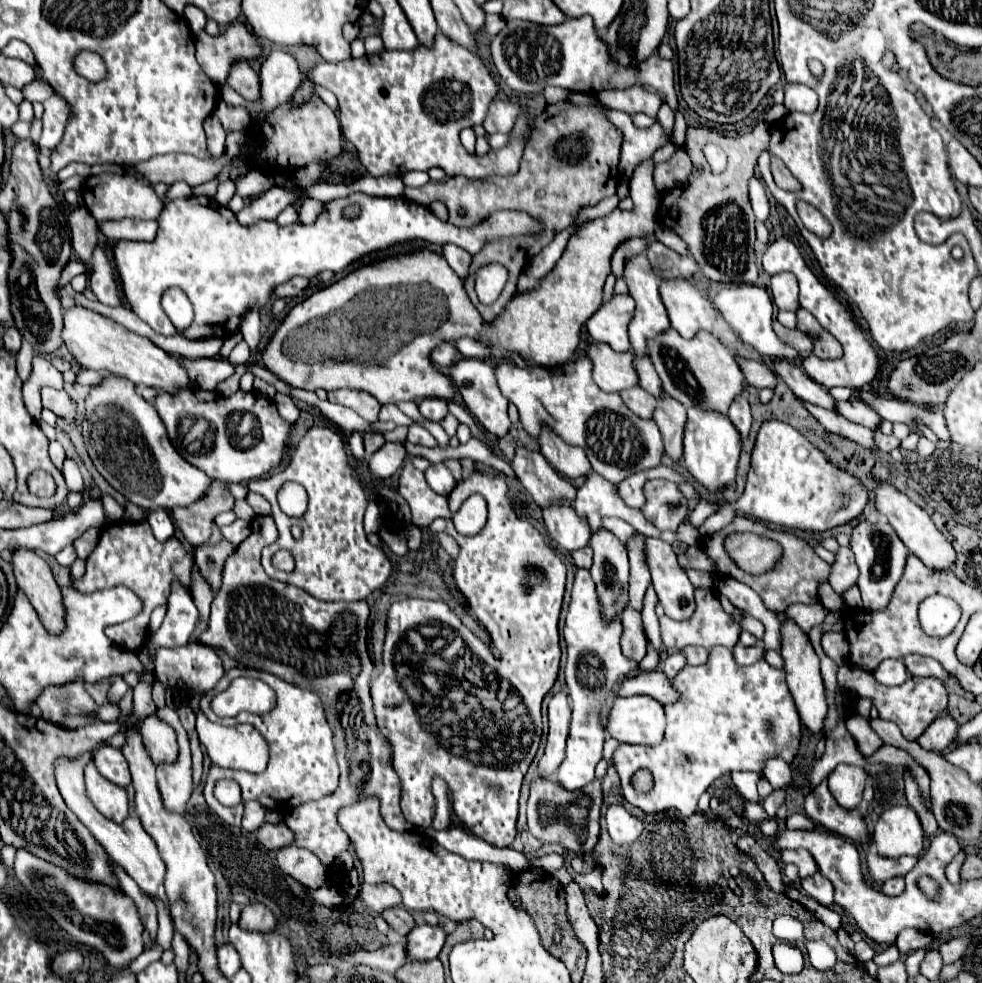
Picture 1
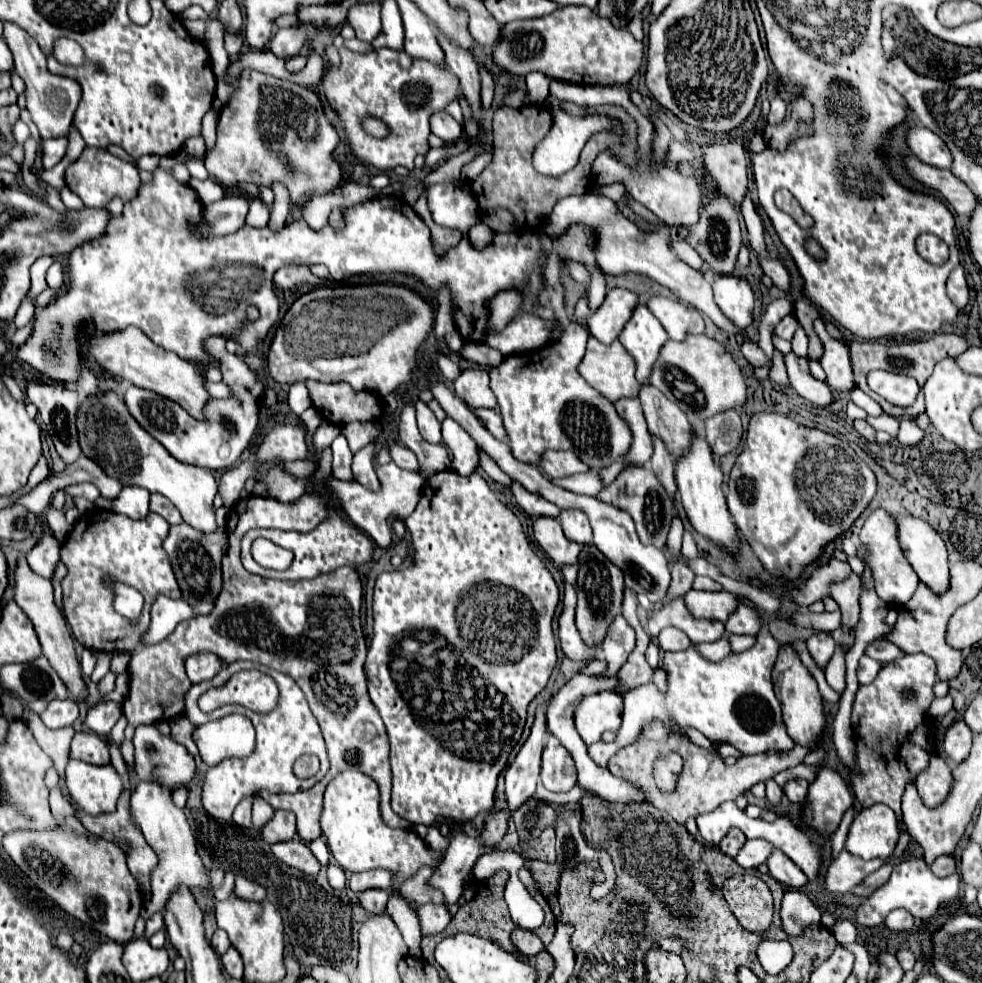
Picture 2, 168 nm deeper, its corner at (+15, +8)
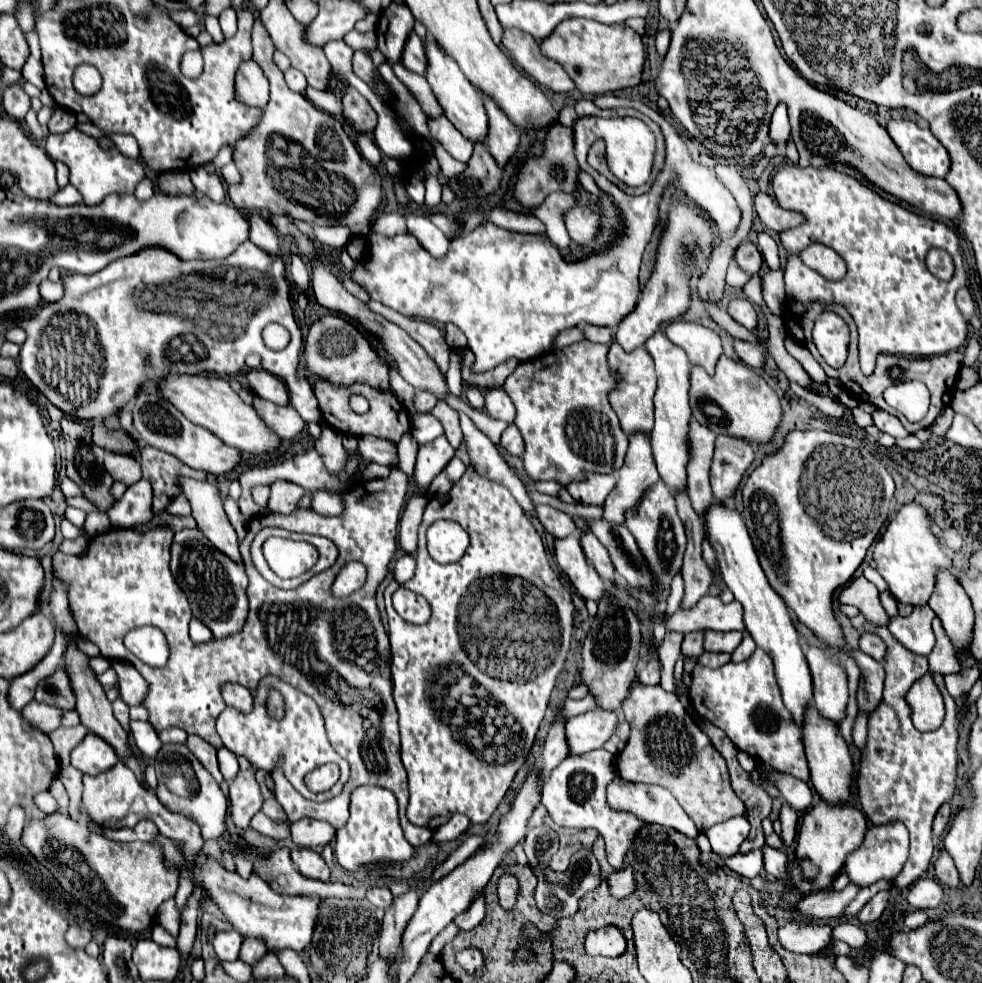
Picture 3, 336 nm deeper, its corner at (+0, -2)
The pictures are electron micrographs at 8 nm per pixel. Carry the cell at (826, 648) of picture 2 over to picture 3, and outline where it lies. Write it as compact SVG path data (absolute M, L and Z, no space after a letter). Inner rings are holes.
M808 646L806 658L814 680L814 708L822 718L840 724L846 718L848 704L846 670L840 658L816 646Z

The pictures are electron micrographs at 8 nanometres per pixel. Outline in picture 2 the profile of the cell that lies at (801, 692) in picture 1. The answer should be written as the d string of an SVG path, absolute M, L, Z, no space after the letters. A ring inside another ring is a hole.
M783 644L779 648L779 656L773 668L773 686L775 694L783 708L783 720L787 724L789 736L797 744L805 744L815 748L821 740L821 732L825 728L825 714L823 714L823 698L819 694L815 678L809 674L809 670L803 666L797 650L791 644Z

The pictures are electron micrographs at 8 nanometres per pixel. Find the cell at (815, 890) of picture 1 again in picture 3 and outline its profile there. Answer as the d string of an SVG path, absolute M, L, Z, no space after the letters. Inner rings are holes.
M768 844L762 846L762 854L764 854L764 870L766 874L772 874L774 878L786 878L786 866L788 866L788 858L782 850L772 848Z

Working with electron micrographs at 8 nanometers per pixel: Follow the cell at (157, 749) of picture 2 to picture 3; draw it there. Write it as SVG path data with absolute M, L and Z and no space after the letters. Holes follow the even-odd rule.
M166 744L162 752L180 752L182 758L186 758L190 764L192 764L192 770L196 774L196 780L198 780L198 792L194 796L188 796L188 798L182 798L182 796L176 796L172 794L164 782L160 782L156 794L158 794L158 800L170 810L170 812L176 812L176 814L182 814L186 818L190 818L192 822L196 822L200 826L200 832L202 832L202 838L204 840L216 840L220 838L224 832L226 832L226 816L228 816L228 798L224 796L224 792L220 790L220 786L212 780L210 772L196 760L196 756L192 756L192 752L188 752L188 748L180 746L180 744Z

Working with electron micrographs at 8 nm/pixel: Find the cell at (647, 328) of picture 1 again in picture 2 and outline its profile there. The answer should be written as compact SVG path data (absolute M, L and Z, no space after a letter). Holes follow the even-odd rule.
M637 304L629 322L619 334L619 342L635 360L639 384L649 382L649 370L657 360L659 348L665 344L667 338L669 336L665 334L661 322L649 312L649 308L645 304Z

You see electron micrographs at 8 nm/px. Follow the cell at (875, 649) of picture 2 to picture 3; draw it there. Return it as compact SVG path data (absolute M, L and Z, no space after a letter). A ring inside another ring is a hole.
M862 632L858 646L860 646L862 652L866 652L866 654L872 656L874 660L882 662L884 652L886 652L886 644L884 644L876 634L872 634L872 632Z

